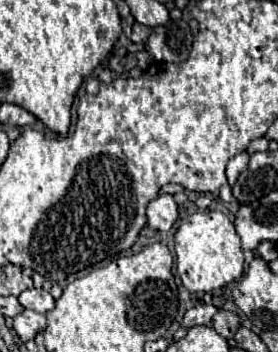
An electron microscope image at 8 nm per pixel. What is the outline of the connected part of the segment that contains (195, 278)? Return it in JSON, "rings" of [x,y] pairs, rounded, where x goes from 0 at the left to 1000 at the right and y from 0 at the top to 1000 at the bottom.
{"rings":[[[712,599],[662,616],[626,668],[633,770],[683,832],[770,827],[856,798],[878,776],[878,724],[842,634],[799,599]]]}

